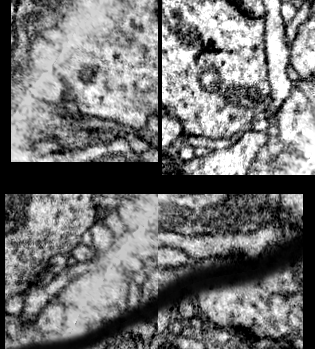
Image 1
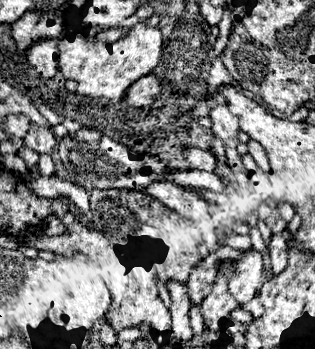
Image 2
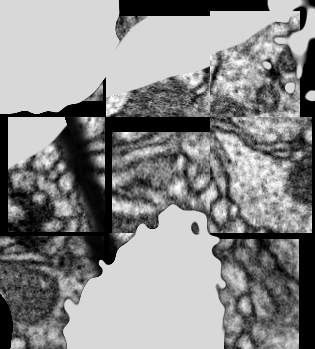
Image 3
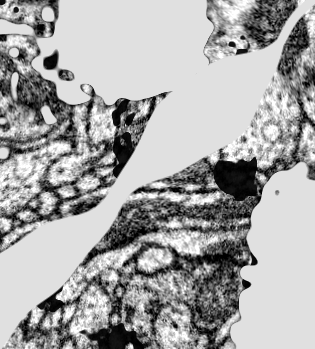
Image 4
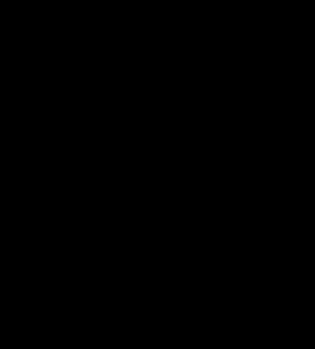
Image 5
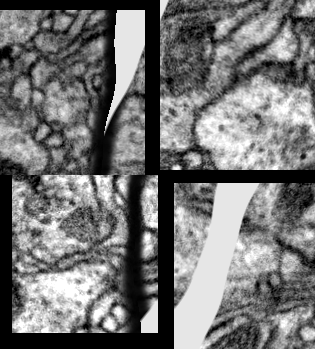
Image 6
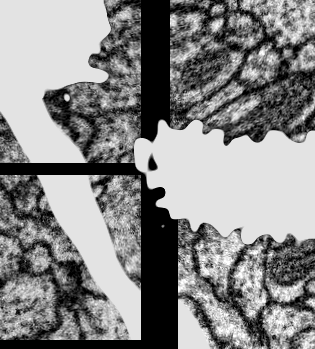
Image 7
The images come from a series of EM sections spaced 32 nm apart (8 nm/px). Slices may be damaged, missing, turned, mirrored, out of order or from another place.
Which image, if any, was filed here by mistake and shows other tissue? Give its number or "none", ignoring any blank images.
7

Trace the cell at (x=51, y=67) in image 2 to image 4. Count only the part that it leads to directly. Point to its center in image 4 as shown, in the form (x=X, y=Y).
(x=312, y=151)

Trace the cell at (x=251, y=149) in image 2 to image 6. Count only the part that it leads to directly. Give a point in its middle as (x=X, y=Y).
(x=102, y=309)

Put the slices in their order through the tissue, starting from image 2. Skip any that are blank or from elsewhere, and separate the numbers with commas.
2, 6, 3, 1, 4

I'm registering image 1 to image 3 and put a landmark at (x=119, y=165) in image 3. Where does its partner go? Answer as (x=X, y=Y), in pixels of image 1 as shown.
(x=67, y=125)

